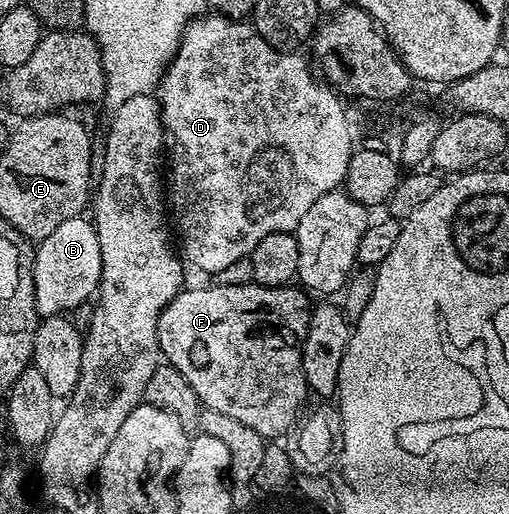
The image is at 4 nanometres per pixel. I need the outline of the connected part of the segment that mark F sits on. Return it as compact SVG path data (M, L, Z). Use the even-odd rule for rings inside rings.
M208 283L204 289L184 288L160 313L157 335L162 360L185 375L189 387L193 387L206 408L237 419L245 429L257 431L264 439L279 439L300 420L299 408L309 397L303 370L303 340L311 322L313 301L310 299L302 288L291 285L266 289L254 283Z

